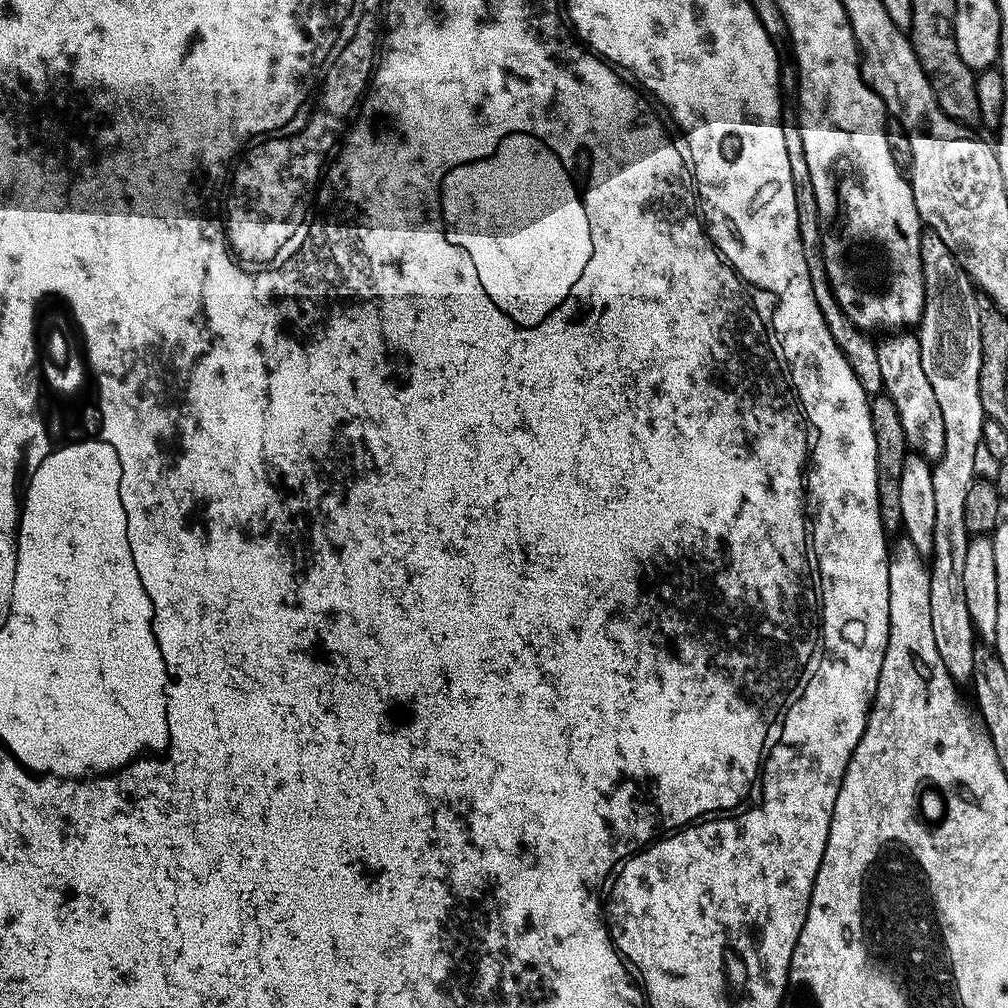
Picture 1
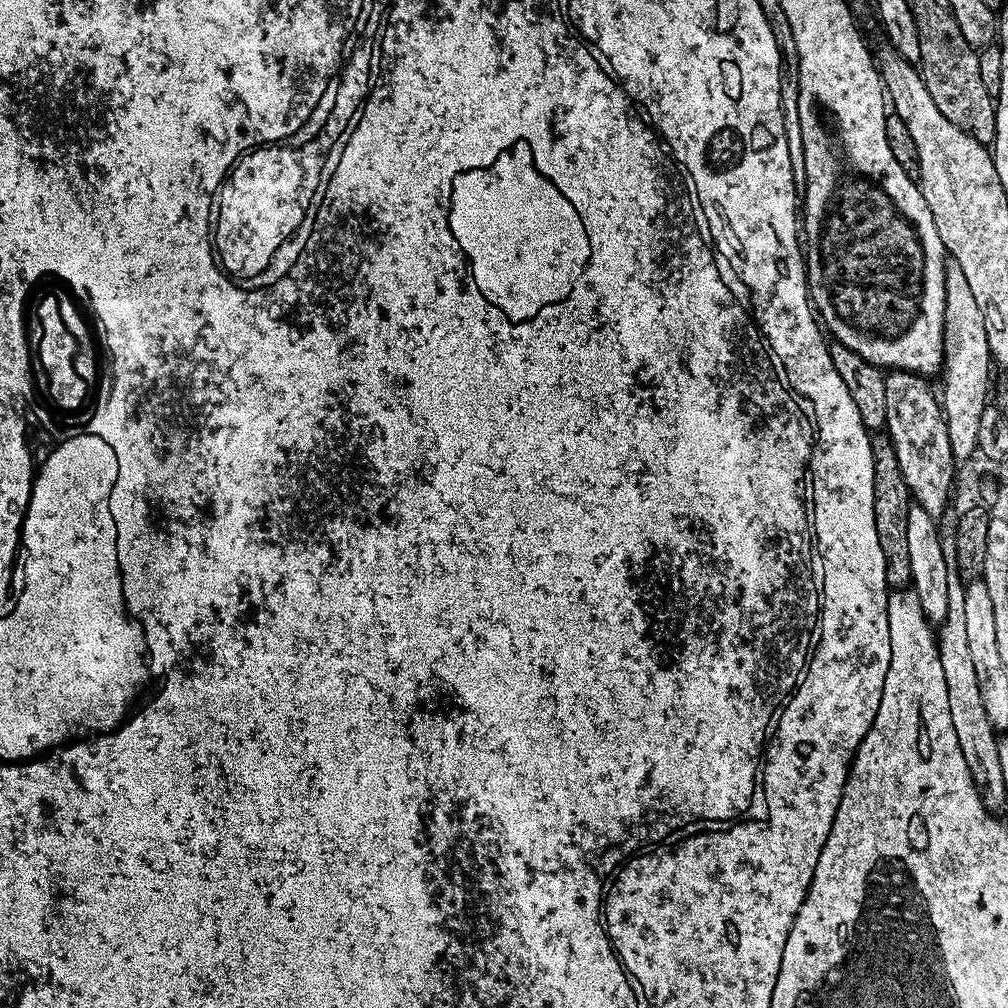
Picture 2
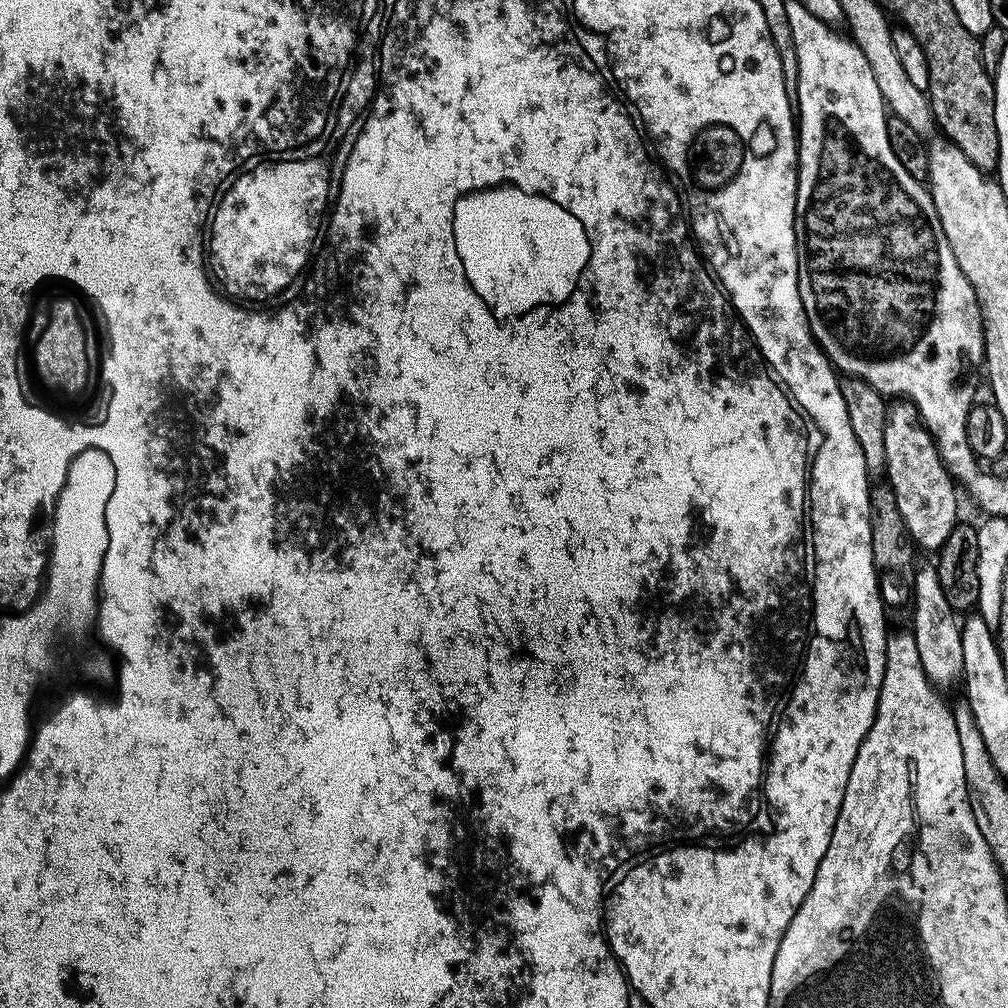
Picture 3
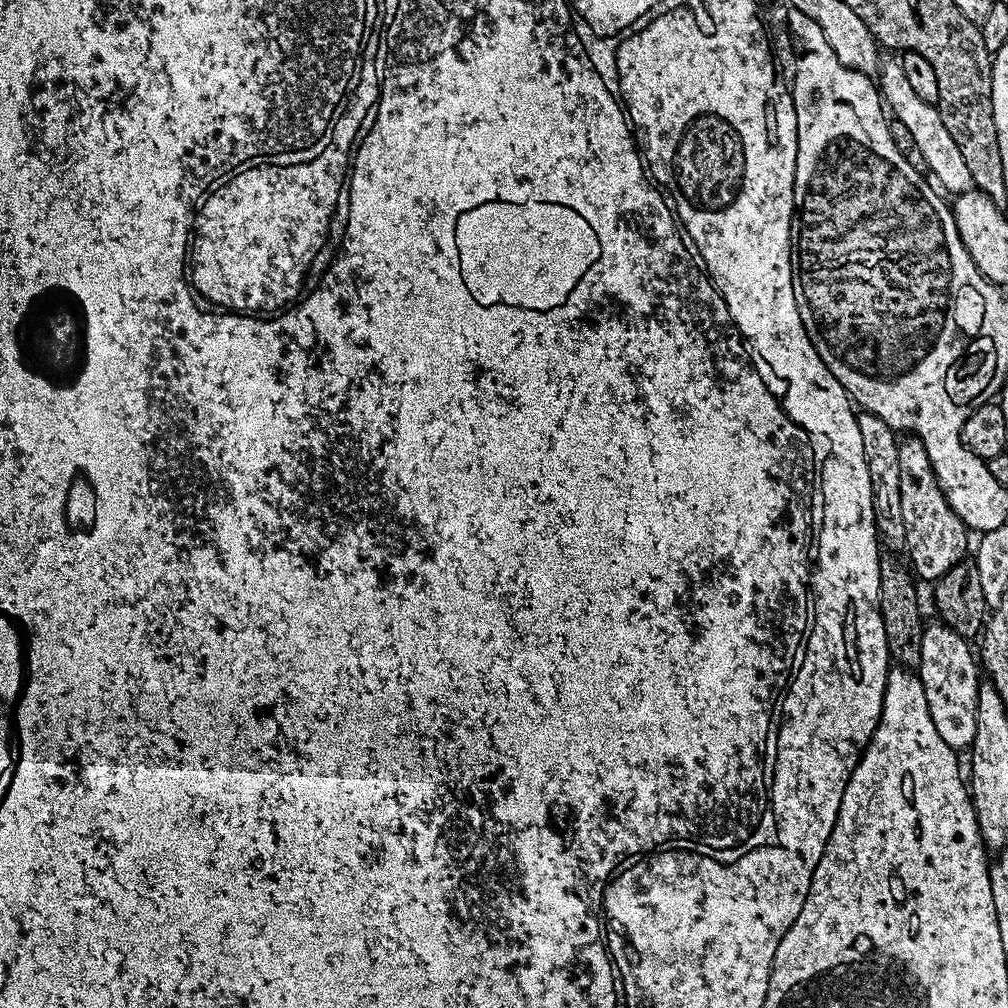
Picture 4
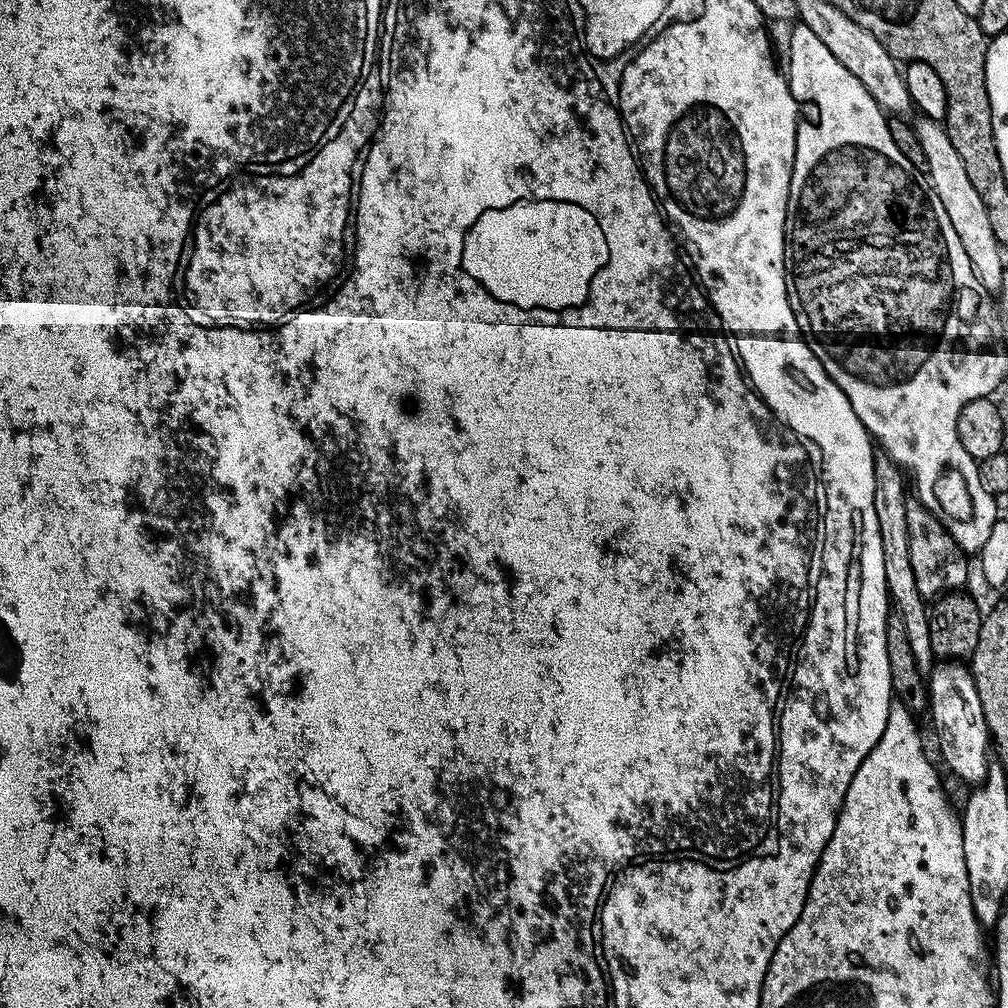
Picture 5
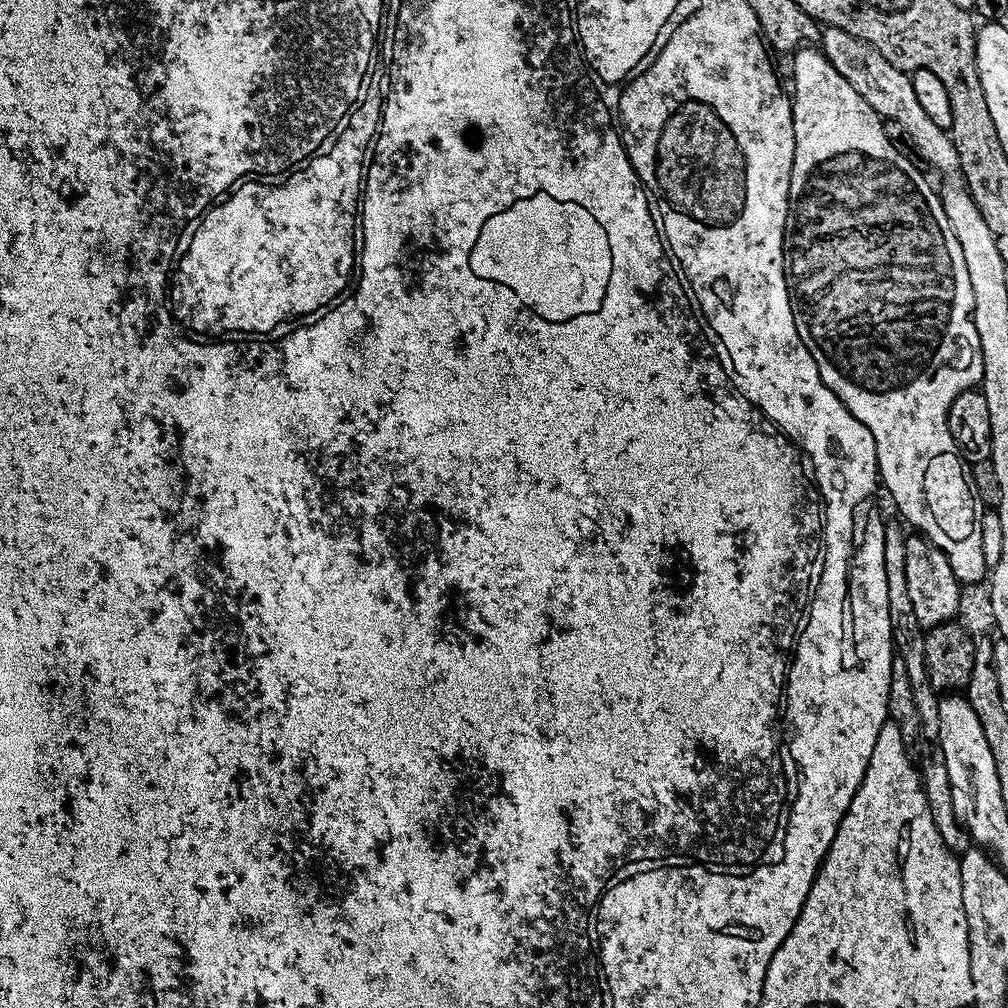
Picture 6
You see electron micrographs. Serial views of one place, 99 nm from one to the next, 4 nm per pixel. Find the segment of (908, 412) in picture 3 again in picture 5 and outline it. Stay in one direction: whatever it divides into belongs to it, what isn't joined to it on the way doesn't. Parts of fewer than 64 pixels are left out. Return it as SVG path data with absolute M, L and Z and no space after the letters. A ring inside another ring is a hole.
M909 498L906 502L906 530L910 534L910 566L914 570L914 582L918 582L921 594L925 598L939 598L946 592L963 589L968 580L965 553L960 551L939 518L915 498Z

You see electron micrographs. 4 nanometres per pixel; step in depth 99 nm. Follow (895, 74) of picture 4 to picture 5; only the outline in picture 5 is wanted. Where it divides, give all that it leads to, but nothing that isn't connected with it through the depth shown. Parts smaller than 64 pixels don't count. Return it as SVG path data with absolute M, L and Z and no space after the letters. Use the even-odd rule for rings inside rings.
M927 118L915 121L914 127L923 153L926 154L930 170L927 174L934 194L938 194L938 202L946 210L946 218L950 218L950 226L954 226L954 234L962 241L966 249L966 258L970 258L970 266L984 287L991 294L999 293L1003 286L1003 272L1006 269L1002 245L994 238L994 230L990 230L990 214L986 214L986 206L982 206L982 198L978 198L978 190L974 190L970 178L966 174L966 166L962 162L958 150L954 150L954 142L950 142L948 130L943 123Z

